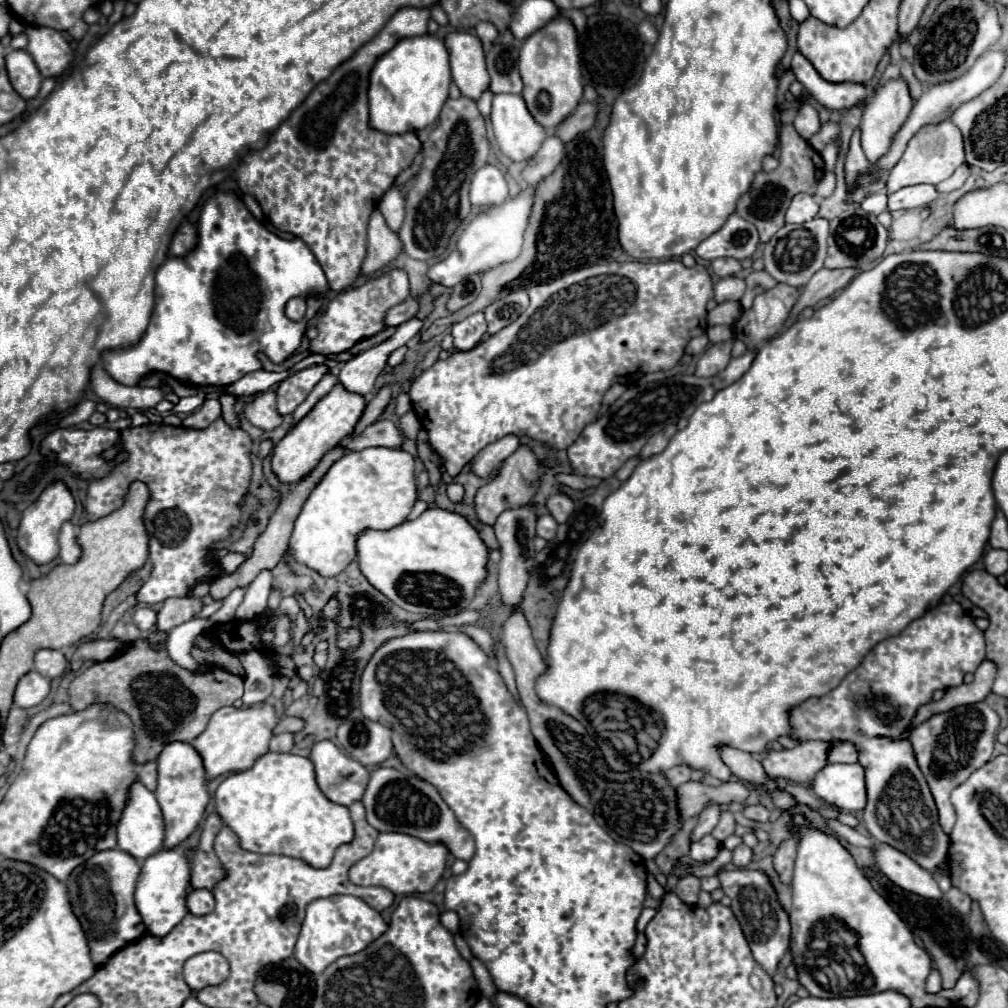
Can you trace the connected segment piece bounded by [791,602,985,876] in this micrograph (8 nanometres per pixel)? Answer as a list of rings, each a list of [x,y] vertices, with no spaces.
[[[957,602],[939,604],[901,634],[879,642],[835,690],[791,710],[791,726],[799,740],[847,740],[857,746],[867,782],[865,828],[877,842],[901,850],[933,876],[943,874],[949,834],[939,824],[937,806],[915,762],[907,726],[917,708],[931,702],[935,690],[963,684],[965,674],[975,672],[983,660],[985,640],[973,618]]]

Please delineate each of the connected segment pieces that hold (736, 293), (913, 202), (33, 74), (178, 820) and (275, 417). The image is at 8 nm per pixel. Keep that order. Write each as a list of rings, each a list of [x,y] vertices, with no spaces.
[[[727,276],[721,278],[715,284],[715,300],[717,302],[725,302],[725,300],[741,300],[745,292],[745,282],[737,276]]]
[[[917,184],[917,186],[907,186],[901,188],[893,194],[889,194],[889,210],[909,210],[909,208],[923,208],[931,204],[939,192],[931,184]]]
[[[11,50],[5,58],[7,62],[7,72],[11,78],[13,88],[17,94],[25,100],[35,98],[41,86],[41,74],[35,68],[35,62],[31,60],[31,54],[27,50]]]
[[[183,742],[167,744],[161,756],[157,758],[157,766],[159,766],[159,778],[157,778],[155,796],[163,810],[163,818],[165,818],[163,848],[173,850],[191,836],[191,832],[197,828],[199,820],[203,818],[205,806],[209,804],[207,780],[205,780],[203,762],[191,744],[183,744]]]
[[[267,390],[257,394],[243,410],[243,416],[257,428],[261,430],[273,430],[281,424],[281,416],[277,414],[277,402],[275,402],[275,392]]]

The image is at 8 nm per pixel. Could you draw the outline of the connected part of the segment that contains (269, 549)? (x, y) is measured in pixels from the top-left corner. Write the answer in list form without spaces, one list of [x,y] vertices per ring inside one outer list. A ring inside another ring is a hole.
[[[335,446],[333,450],[329,450],[329,452],[321,458],[321,462],[319,462],[305,478],[301,478],[297,484],[291,486],[289,494],[283,496],[283,500],[279,502],[277,510],[273,512],[267,530],[257,538],[257,542],[255,542],[255,546],[253,546],[253,554],[251,554],[251,556],[237,568],[237,572],[233,572],[231,576],[215,578],[215,580],[213,580],[211,592],[209,592],[213,600],[225,600],[235,588],[247,588],[259,572],[263,572],[263,570],[273,570],[273,568],[279,564],[279,560],[283,558],[283,554],[285,554],[285,550],[287,550],[287,546],[289,546],[289,538],[291,538],[291,532],[293,532],[293,524],[295,524],[295,520],[297,520],[297,516],[299,516],[299,512],[301,512],[301,506],[305,504],[305,500],[309,498],[309,494],[311,494],[311,490],[317,486],[317,482],[325,476],[325,472],[329,470],[329,466],[331,466],[335,460],[339,460],[343,454],[345,454],[345,450],[343,450],[341,446]]]

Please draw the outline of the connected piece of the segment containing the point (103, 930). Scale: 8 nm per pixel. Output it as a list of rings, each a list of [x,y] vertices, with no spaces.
[[[103,850],[91,856],[91,860],[87,860],[83,866],[75,868],[65,882],[71,910],[83,926],[91,958],[97,966],[105,964],[119,948],[125,948],[143,936],[141,916],[133,902],[139,872],[141,866],[131,854],[123,850]]]

